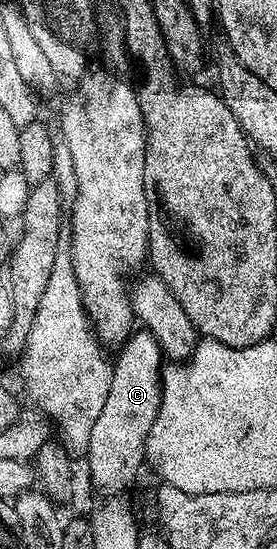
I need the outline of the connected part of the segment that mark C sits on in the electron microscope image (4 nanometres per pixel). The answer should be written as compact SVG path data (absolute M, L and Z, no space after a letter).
M148 331L131 332L117 350L118 362L113 362L112 383L108 387L108 400L90 432L90 446L86 455L96 461L95 476L106 484L106 491L117 491L114 483L130 481L142 469L147 460L146 440L162 402L162 370L164 354L158 339Z

